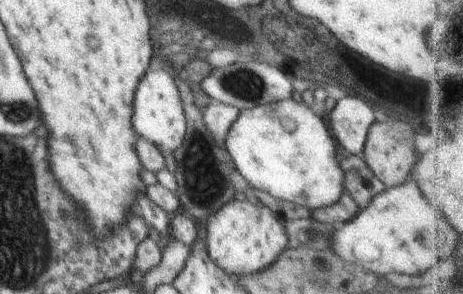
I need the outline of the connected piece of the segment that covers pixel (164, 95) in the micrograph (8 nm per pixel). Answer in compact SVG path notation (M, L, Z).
M148 70L140 80L136 88L131 124L139 137L152 142L161 150L169 150L173 153L183 145L186 134L183 102L176 82L173 82L173 78L169 78L169 74L165 74L165 71L150 72Z

